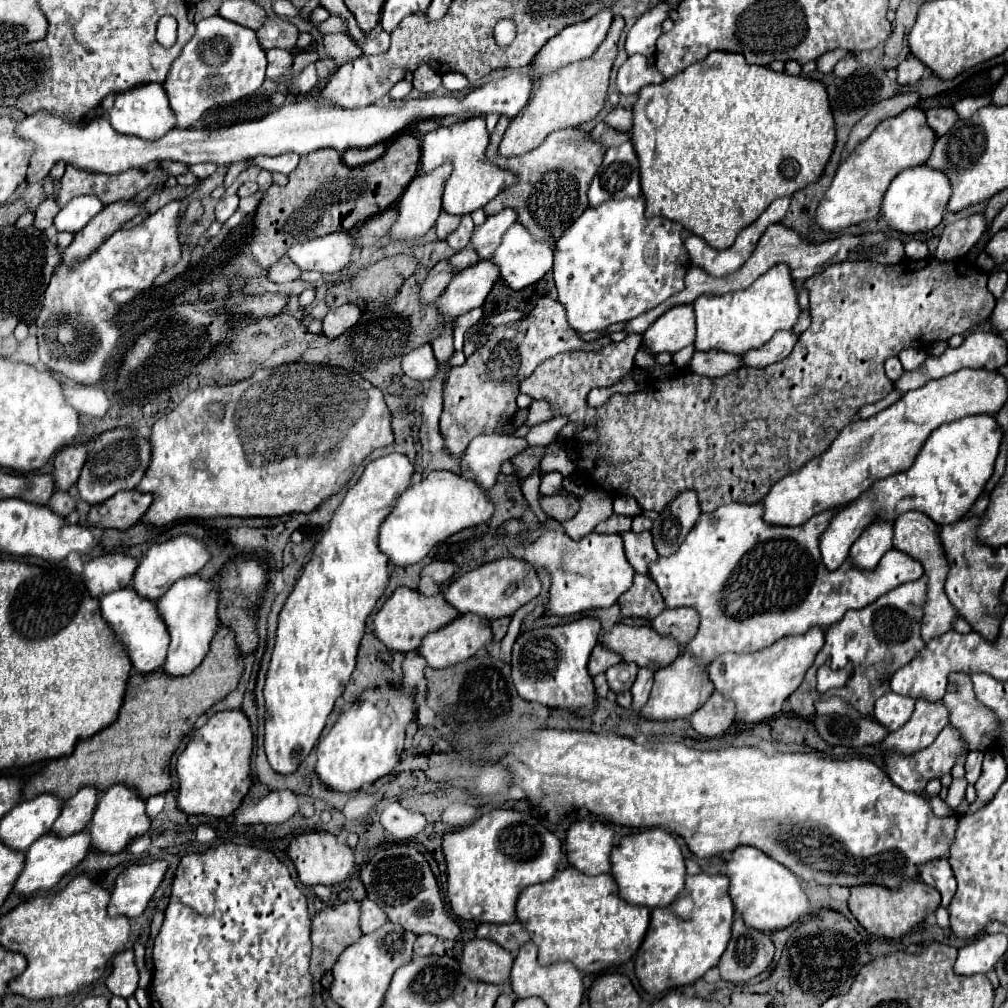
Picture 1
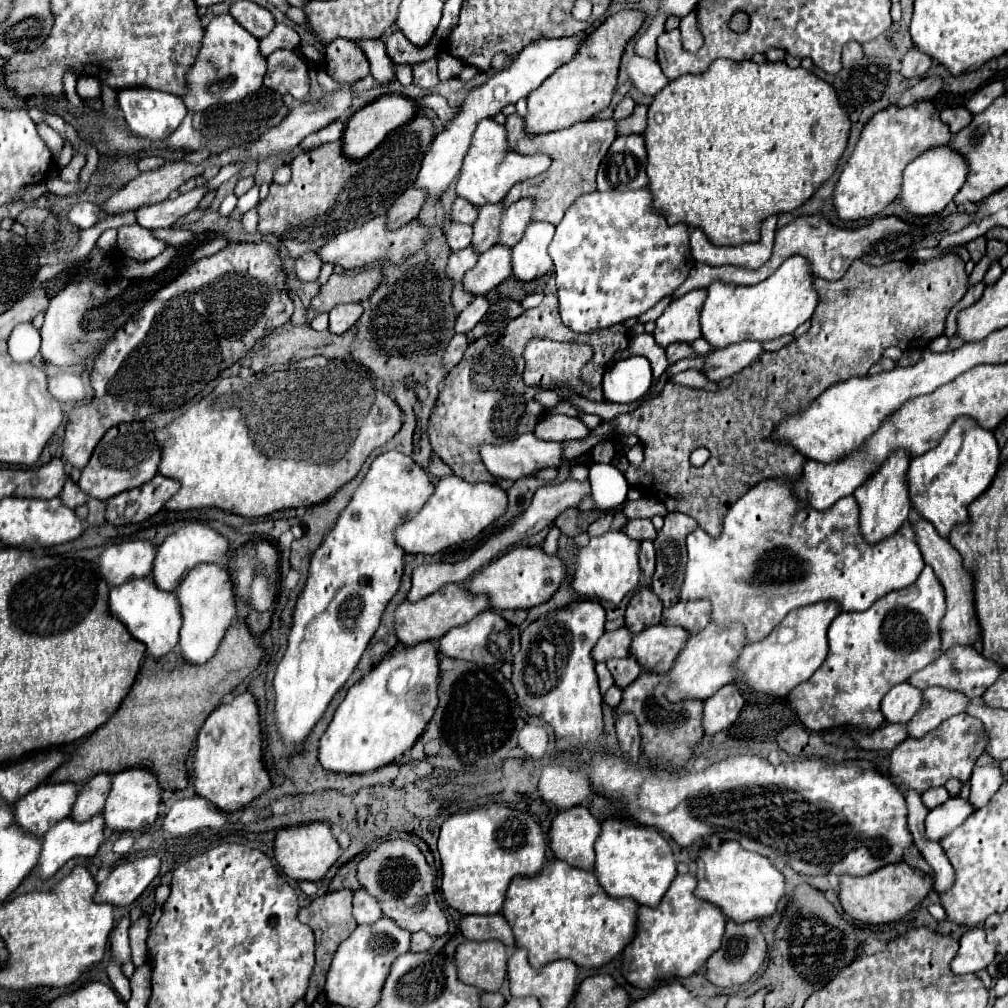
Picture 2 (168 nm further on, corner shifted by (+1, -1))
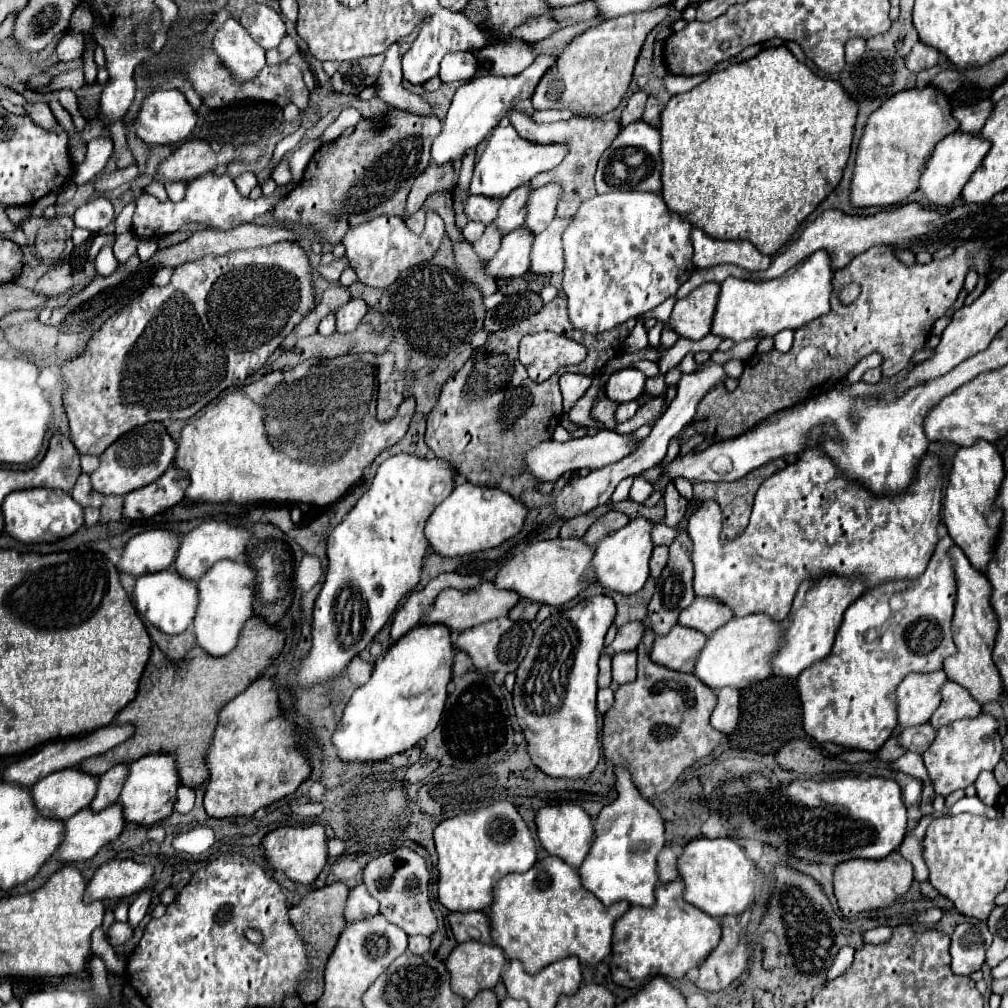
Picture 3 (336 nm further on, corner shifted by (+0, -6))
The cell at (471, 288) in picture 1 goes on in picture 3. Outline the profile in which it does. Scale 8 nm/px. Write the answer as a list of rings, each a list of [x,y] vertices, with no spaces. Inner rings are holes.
[[[525,227],[507,233],[501,241],[499,251],[485,265],[487,275],[491,275],[493,279],[513,279],[525,275],[529,269],[531,243],[533,235]]]

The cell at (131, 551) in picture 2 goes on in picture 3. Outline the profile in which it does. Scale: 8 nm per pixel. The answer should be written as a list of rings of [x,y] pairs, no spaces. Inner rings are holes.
[[[163,529],[139,533],[139,535],[131,537],[127,541],[127,545],[123,547],[117,569],[131,577],[165,571],[165,567],[169,569],[175,559],[179,539],[181,539],[181,535],[175,535],[175,533],[163,531]]]

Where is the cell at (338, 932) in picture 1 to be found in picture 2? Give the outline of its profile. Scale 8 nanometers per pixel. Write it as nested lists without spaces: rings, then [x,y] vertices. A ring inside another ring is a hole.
[[[342,888],[342,890],[336,890],[336,892],[328,892],[316,900],[312,900],[310,906],[306,908],[300,908],[298,912],[298,918],[308,924],[316,936],[316,966],[314,966],[314,972],[312,972],[312,978],[310,978],[310,984],[308,984],[308,992],[306,992],[306,1002],[312,1004],[314,998],[318,996],[318,992],[324,990],[324,982],[326,982],[326,974],[328,974],[328,968],[332,964],[332,958],[334,958],[334,952],[336,948],[352,934],[352,930],[356,928],[356,920],[352,916],[352,890],[348,888]]]

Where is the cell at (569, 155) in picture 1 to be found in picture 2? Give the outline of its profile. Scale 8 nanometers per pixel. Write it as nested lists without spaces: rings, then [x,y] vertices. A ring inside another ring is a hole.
[[[512,114],[506,120],[506,130],[508,130],[508,142],[516,152],[548,154],[554,160],[552,160],[550,170],[546,170],[544,174],[540,174],[536,178],[528,178],[522,184],[516,184],[504,198],[504,204],[510,206],[518,198],[532,196],[536,200],[534,220],[546,220],[550,224],[558,224],[560,218],[564,216],[564,210],[568,210],[568,206],[580,194],[588,194],[588,192],[596,190],[596,182],[594,182],[596,170],[598,170],[602,158],[606,156],[610,144],[618,136],[614,118],[608,118],[608,120],[594,118],[594,120],[586,120],[586,122],[570,126],[570,128],[564,128],[564,130],[554,130],[554,132],[546,132],[546,134],[528,134],[524,130],[524,118],[520,118],[518,114]]]

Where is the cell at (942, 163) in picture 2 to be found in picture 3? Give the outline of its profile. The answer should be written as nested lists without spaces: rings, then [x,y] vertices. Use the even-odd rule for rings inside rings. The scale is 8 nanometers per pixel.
[[[961,131],[947,135],[943,141],[937,143],[931,159],[927,161],[919,177],[919,191],[933,205],[943,205],[943,207],[951,205],[961,195],[961,189],[971,179],[973,171],[983,163],[987,151],[989,151],[989,141],[979,139],[979,135],[967,135]]]

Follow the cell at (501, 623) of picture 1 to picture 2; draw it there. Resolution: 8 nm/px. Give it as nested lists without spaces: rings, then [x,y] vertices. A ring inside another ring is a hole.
[[[502,610],[500,612],[508,622],[512,622],[512,624],[516,624],[516,626],[520,626],[524,620],[526,620],[526,614],[528,614],[528,610]]]

